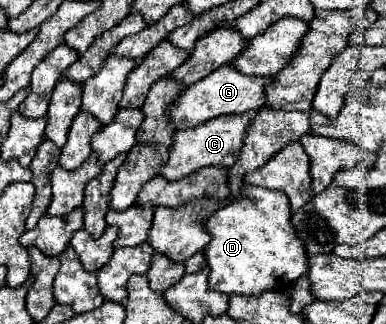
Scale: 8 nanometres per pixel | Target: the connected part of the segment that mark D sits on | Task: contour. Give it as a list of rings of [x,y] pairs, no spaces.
[[[244,186],[244,194],[220,208],[206,222],[212,242],[204,248],[210,268],[210,288],[222,294],[260,296],[268,290],[284,290],[300,276],[308,274],[306,248],[290,224],[288,196],[278,190]]]

